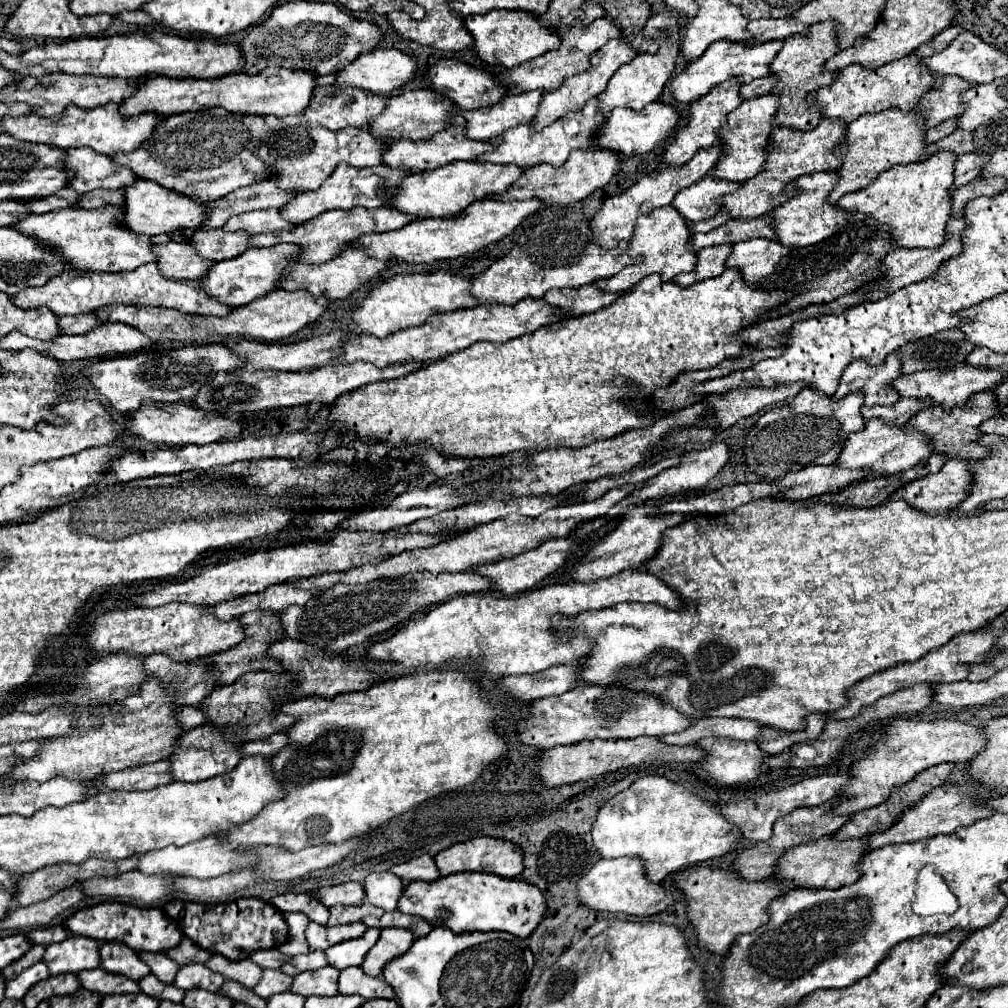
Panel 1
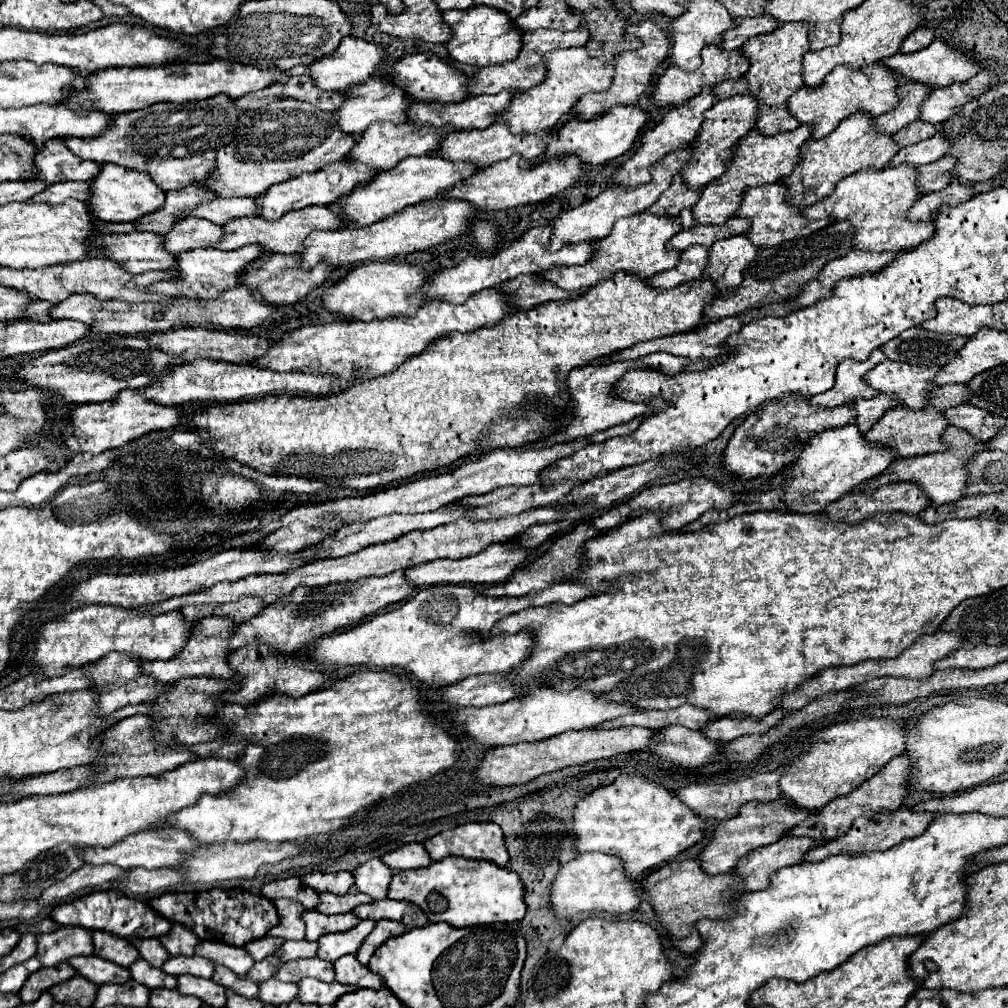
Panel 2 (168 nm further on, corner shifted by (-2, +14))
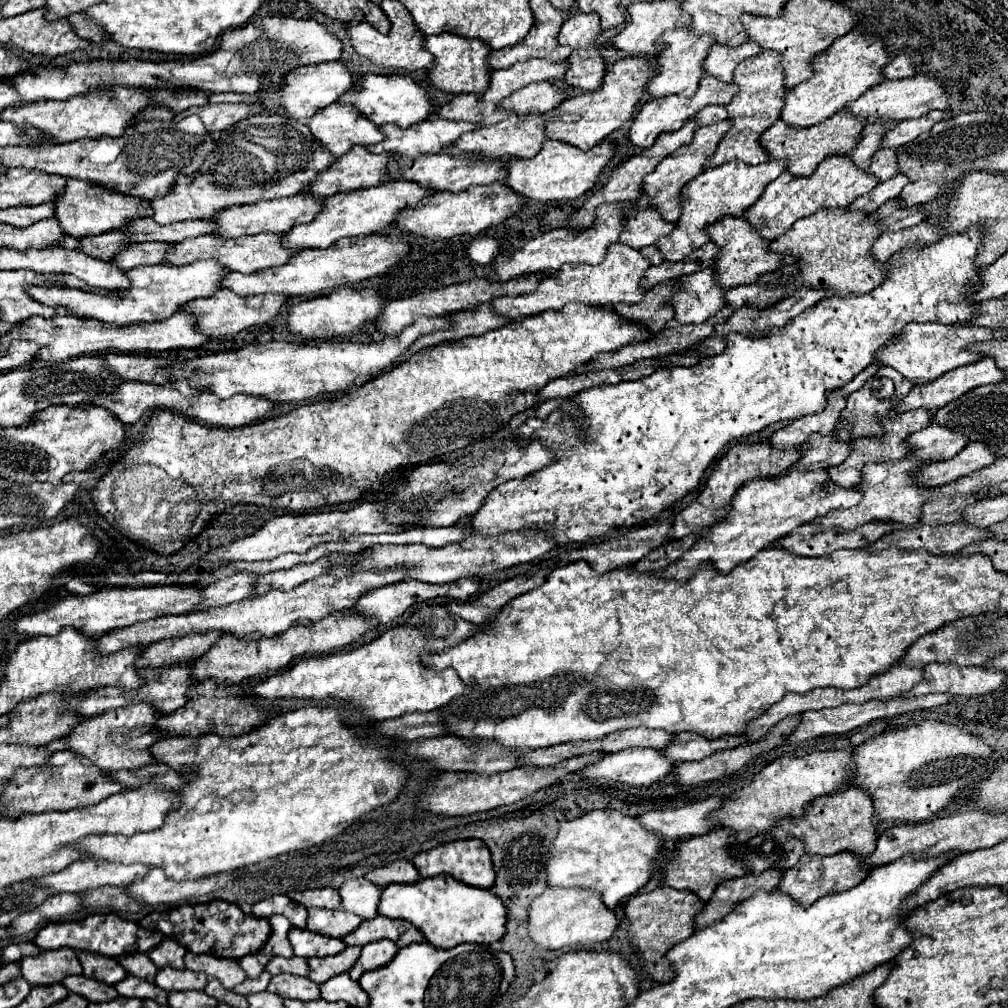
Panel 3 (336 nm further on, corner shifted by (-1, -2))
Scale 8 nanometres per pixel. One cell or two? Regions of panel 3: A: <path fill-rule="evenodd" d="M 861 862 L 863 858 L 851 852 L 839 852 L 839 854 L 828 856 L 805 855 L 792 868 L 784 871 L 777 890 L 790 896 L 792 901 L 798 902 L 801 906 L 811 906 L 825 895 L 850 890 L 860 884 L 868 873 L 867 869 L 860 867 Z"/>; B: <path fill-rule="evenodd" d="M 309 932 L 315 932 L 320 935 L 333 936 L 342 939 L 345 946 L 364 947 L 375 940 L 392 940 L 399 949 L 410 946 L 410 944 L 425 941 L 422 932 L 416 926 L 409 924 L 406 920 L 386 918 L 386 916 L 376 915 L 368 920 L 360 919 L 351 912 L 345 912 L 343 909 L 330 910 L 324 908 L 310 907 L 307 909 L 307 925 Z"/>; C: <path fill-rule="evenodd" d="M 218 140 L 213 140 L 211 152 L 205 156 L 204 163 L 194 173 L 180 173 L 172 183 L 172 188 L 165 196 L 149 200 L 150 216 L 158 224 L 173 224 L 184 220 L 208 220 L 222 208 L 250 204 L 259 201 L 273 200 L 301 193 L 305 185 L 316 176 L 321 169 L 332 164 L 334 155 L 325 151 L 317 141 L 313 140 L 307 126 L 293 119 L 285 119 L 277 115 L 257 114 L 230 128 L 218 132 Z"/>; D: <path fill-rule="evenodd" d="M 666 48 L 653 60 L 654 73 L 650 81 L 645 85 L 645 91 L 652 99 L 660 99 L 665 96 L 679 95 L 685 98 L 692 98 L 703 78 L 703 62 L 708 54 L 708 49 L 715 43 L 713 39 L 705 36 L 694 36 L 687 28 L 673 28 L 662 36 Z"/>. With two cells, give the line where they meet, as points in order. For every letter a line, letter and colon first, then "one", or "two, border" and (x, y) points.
A: one
B: two, border (362, 919), (354, 931), (340, 938)
C: one
D: one

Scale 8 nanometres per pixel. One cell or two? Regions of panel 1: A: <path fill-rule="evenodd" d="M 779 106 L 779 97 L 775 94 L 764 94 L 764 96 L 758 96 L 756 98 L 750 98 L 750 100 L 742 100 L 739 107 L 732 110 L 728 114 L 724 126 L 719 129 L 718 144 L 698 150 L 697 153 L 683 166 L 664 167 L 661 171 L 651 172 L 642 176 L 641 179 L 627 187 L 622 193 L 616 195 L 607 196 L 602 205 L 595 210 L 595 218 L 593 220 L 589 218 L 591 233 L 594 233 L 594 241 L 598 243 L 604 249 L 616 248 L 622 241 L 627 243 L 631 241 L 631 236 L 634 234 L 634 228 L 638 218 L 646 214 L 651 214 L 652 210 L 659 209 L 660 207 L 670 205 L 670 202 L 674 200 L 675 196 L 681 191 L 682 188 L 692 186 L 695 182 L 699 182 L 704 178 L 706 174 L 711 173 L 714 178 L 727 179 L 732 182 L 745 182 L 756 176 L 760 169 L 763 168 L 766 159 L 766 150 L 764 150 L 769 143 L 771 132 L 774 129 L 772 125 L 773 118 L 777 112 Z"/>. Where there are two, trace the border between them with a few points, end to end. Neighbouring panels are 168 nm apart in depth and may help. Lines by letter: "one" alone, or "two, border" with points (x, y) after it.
A: two, border (718, 144), (724, 148), (724, 151), (714, 163), (710, 172)

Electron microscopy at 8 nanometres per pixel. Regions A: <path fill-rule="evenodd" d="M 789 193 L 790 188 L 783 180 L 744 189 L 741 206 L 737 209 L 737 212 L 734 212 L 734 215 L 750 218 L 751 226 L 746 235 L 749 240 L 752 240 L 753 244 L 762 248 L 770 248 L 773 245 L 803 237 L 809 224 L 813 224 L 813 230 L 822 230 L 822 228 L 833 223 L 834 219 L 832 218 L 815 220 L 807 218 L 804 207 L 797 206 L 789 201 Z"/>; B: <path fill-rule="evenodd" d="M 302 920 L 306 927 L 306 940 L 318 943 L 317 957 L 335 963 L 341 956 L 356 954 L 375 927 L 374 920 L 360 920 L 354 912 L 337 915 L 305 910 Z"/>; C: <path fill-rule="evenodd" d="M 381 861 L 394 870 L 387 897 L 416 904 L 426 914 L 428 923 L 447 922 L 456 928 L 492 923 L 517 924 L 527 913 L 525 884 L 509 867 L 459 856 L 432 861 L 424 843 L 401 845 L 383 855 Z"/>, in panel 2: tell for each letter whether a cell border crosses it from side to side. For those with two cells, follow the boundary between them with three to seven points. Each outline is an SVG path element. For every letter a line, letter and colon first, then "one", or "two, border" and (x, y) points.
A: one
B: two, border (360, 920), (345, 931), (325, 933), (315, 940)
C: two, border (432, 861), (423, 867), (400, 869), (394, 872)

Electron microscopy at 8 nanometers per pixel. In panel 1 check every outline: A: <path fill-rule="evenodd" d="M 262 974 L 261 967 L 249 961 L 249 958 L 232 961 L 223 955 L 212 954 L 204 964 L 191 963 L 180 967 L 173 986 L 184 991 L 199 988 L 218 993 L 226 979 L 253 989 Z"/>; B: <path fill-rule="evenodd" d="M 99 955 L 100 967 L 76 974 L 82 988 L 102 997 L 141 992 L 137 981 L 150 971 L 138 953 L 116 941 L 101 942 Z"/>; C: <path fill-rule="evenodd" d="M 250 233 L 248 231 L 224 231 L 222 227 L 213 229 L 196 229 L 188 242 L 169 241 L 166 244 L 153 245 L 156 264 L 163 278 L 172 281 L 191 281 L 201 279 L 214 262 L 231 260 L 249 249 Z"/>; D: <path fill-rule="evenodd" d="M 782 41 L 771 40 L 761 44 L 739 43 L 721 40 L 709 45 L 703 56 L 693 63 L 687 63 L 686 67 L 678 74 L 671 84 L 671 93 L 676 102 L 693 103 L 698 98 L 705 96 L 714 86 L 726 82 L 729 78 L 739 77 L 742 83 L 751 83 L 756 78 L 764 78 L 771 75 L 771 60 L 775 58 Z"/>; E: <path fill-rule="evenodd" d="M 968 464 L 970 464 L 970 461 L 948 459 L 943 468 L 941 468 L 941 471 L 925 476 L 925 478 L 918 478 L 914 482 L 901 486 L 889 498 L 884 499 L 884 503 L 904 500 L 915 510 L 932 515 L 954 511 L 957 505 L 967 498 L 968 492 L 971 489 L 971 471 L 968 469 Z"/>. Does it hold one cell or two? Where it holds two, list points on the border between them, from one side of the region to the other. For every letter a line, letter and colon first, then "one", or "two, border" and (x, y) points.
A: two, border (203, 965), (215, 971), (226, 978)
B: two, border (100, 967), (112, 973), (126, 975), (136, 981)
C: two, border (187, 243), (199, 254), (211, 263)
D: one
E: one

